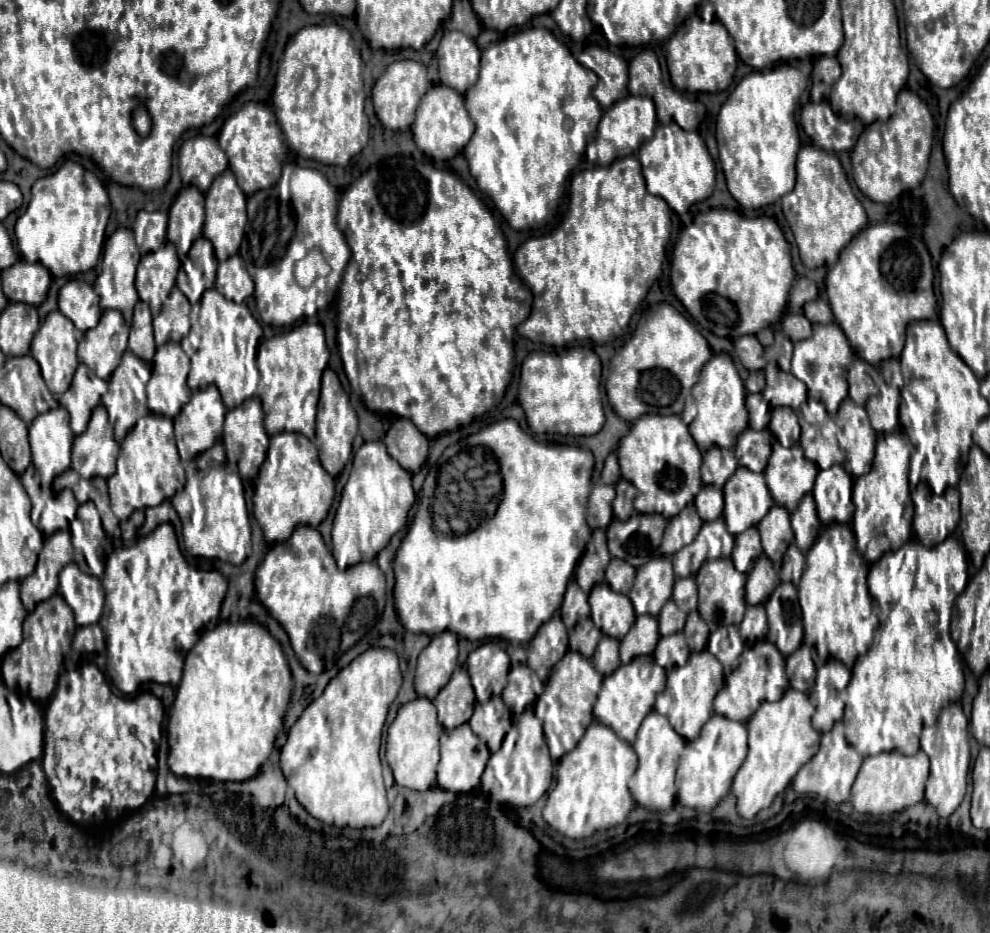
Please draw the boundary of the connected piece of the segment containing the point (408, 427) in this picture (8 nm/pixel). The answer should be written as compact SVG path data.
M396 419L388 429L384 443L390 457L394 457L410 473L420 471L428 457L428 439L410 419Z

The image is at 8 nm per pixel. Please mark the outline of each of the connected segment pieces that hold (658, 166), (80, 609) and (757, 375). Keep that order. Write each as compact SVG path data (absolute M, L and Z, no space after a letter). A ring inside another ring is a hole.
M676 123L658 125L654 137L638 151L638 159L642 163L642 175L648 191L662 197L678 215L686 213L694 203L708 199L714 191L716 169L702 137L694 131L680 129Z
M68 563L60 573L58 593L74 611L76 625L98 623L104 605L104 589L98 577L82 573L76 563Z
M750 371L744 385L746 385L748 393L760 393L764 389L764 373L762 371Z

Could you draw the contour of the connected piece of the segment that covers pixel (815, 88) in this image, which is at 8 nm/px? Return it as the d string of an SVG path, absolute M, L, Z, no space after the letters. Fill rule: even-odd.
M819 56L811 73L810 100L820 102L827 100L832 83L840 77L840 64L836 57Z

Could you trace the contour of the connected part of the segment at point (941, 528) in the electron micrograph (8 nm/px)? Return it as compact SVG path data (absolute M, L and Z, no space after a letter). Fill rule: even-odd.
M918 483L912 489L914 531L924 547L942 543L960 520L960 497L957 488L948 488L942 495Z

